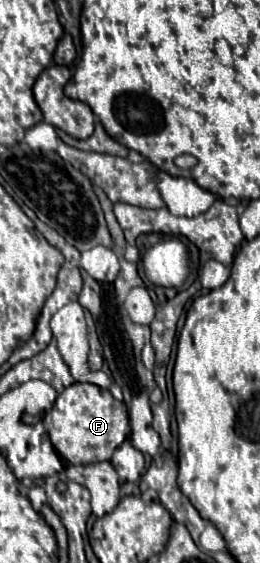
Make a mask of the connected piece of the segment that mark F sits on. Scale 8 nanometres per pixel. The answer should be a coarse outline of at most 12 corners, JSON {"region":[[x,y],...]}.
{"region":[[73,383],[47,427],[73,465],[111,459],[129,435],[109,389]]}

